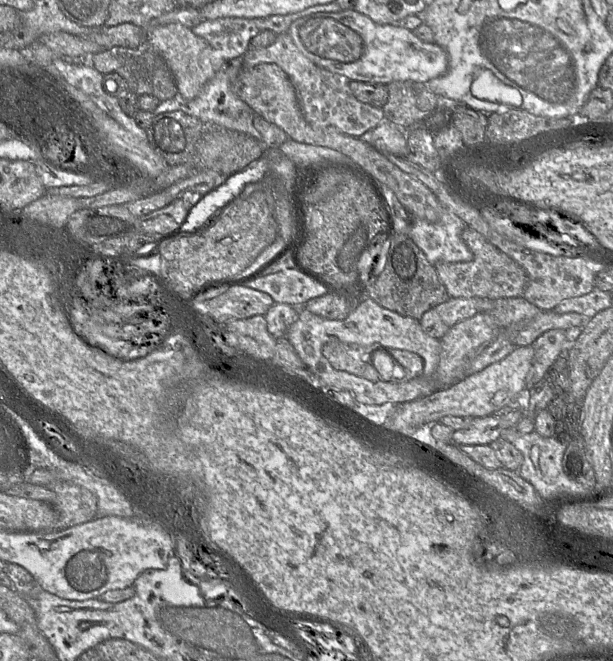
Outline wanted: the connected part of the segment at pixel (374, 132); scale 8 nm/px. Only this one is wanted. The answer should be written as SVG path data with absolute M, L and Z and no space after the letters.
M384 118L375 128L359 137L383 154L393 154L407 158L407 132L395 123Z

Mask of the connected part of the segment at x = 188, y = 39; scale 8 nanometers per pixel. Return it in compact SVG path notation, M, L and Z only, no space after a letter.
M180 23L159 25L147 30L147 41L163 58L171 71L178 94L187 100L197 97L220 70L225 71L225 65L231 60L224 59L220 51L214 49L205 39L197 36L192 29Z

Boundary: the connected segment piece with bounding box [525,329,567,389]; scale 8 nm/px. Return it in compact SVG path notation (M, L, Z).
M550 329L531 345L534 350L531 367L525 379L526 389L548 376L548 371L558 355L567 347L566 330Z

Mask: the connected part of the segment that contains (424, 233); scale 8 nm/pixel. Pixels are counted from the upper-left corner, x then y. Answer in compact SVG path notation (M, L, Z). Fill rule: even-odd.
M428 187L444 207L444 214L438 222L430 223L422 219L412 218L412 227L408 236L424 252L428 261L435 265L437 262L469 262L473 253L462 240L462 232L466 227L465 222L455 213L450 211L442 202L436 192Z

